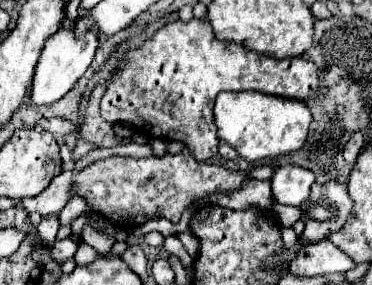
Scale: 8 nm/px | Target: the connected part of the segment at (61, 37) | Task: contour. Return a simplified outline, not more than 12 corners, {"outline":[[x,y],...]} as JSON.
{"outline":[[66,20],[40,54],[32,104],[60,100],[88,70],[98,34]]}

